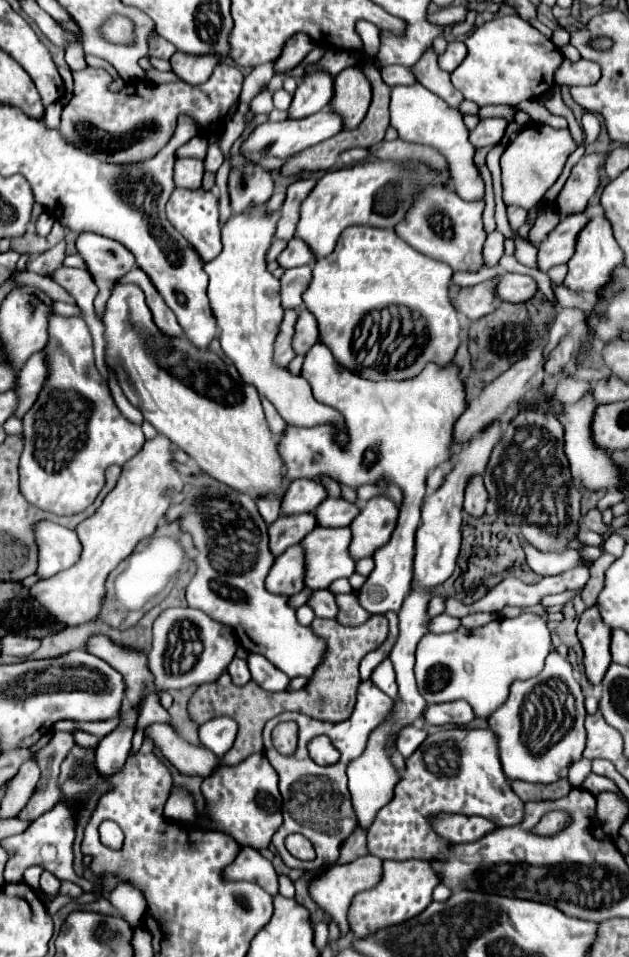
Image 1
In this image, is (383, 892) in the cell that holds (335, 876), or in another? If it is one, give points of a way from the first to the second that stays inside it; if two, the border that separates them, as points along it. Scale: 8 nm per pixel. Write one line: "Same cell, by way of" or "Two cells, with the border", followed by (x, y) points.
Two cells, with the border (349, 928), (348, 909), (354, 895), (357, 895), (358, 892), (374, 888), (381, 881), (383, 861)

